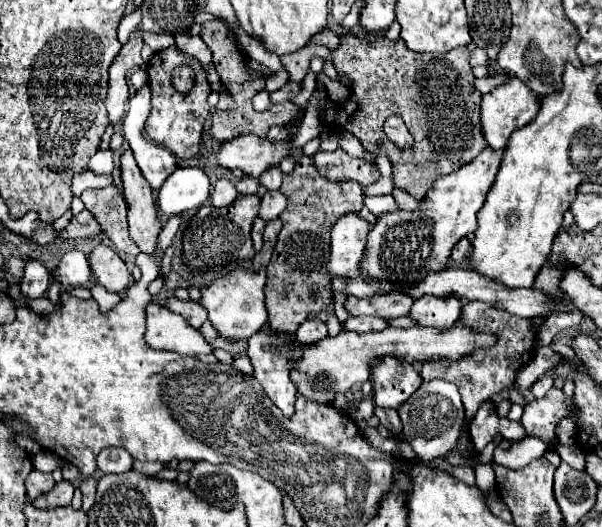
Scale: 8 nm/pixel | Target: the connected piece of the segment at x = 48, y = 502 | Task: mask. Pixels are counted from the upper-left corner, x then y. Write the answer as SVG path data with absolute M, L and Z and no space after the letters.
M60 481L60 483L56 483L56 487L50 493L44 493L44 495L36 497L34 505L40 507L40 509L58 507L58 505L70 505L72 493L74 493L74 487L68 481Z

